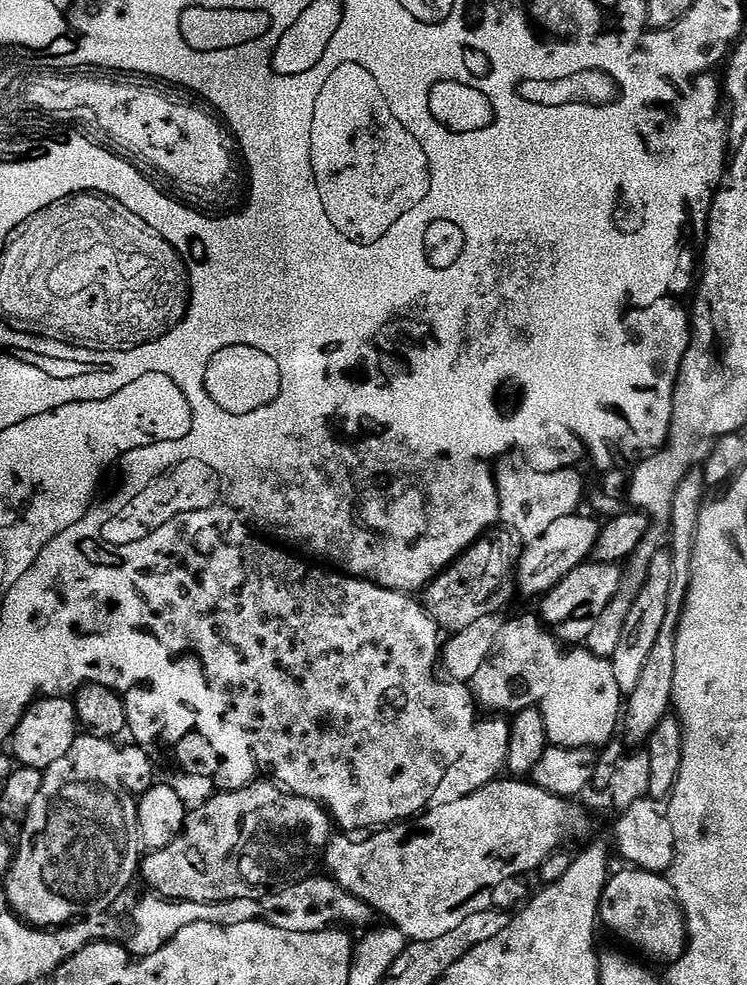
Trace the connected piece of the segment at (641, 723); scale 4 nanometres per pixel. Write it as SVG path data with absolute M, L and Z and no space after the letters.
M695 468L689 472L688 476L679 484L678 493L674 496L674 506L671 508L671 522L669 524L668 551L671 554L672 564L672 581L668 593L666 605L666 615L664 623L660 628L658 638L652 651L646 660L644 668L640 673L639 681L636 683L634 690L627 695L624 709L622 712L622 732L625 732L627 740L632 746L640 746L647 743L648 738L652 735L657 725L664 719L672 706L673 678L675 667L675 647L676 632L680 624L681 612L685 606L685 600L688 597L690 578L692 577L693 562L693 542L696 540L697 524L700 521L700 514L703 511L702 498L706 491L703 471Z

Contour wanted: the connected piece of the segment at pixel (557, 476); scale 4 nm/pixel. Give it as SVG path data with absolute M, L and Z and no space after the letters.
M499 463L500 466L497 465L494 470L496 493L499 494L499 521L521 541L529 544L537 540L558 519L573 516L579 511L578 506L581 500L583 503L585 490L577 469L540 473L518 464L504 463Z

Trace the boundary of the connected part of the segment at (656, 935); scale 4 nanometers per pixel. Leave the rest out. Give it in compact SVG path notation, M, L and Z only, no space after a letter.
M625 868L609 879L600 899L599 921L618 938L650 956L666 963L677 960L687 944L684 912L671 884L659 873Z

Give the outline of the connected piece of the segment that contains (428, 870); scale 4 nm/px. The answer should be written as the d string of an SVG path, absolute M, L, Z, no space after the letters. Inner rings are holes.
M497 778L482 786L478 790L474 790L471 798L460 799L454 802L448 809L448 816L452 819L452 828L436 828L436 816L432 810L425 811L420 824L416 828L409 831L408 828L399 828L394 832L386 832L383 836L379 836L375 831L365 840L360 840L357 844L351 844L351 839L344 839L332 848L330 854L323 858L322 864L326 869L327 875L332 878L340 888L348 891L349 894L357 896L362 902L372 908L373 913L377 917L385 916L387 923L391 927L397 928L404 935L405 941L411 942L430 942L434 938L442 938L442 934L450 934L450 930L455 930L461 922L466 922L466 918L470 918L470 914L482 914L489 911L490 894L496 886L502 882L511 879L519 880L526 877L527 872L535 873L539 870L548 858L561 851L560 848L567 840L580 840L588 832L588 816L582 809L576 805L571 799L562 796L551 796L546 790L542 790L538 785L525 782L520 778Z

